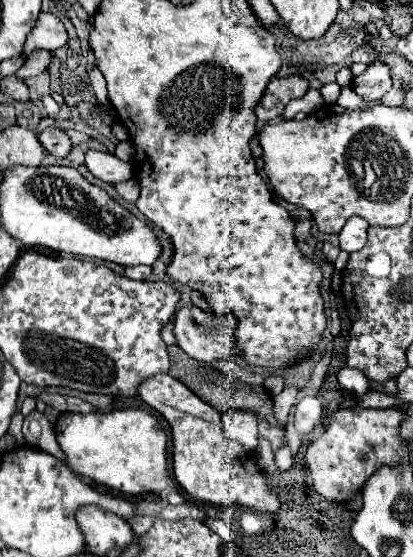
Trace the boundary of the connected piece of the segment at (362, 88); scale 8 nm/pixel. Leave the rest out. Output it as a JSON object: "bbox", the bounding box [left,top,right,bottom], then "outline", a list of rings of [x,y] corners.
{"bbox":[352,63,392,101],"outline":[[[372,63],[368,67],[366,73],[354,77],[354,83],[352,83],[354,91],[368,99],[368,101],[374,101],[374,99],[382,99],[386,95],[386,91],[392,87],[392,79],[390,79],[390,67],[386,63]]]}

